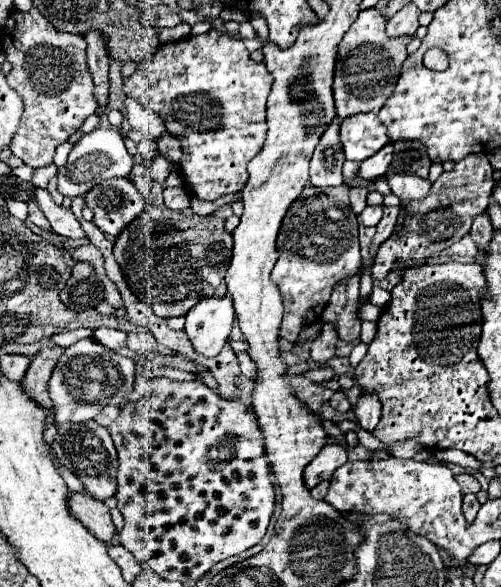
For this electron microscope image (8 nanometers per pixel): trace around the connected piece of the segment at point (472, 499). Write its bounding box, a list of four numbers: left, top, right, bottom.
[463,494,479,522]

